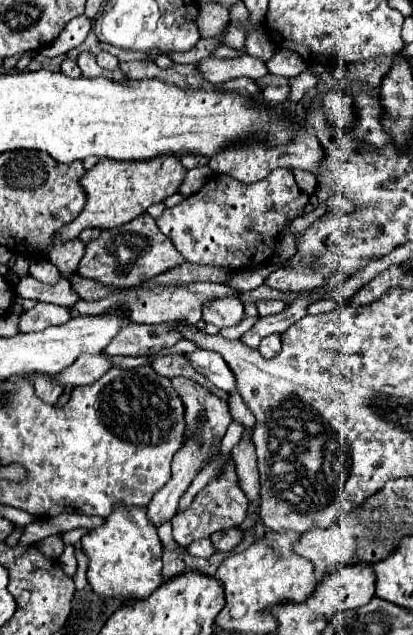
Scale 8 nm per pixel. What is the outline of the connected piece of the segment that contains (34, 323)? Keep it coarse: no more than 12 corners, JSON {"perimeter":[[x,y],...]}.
{"perimeter":[[37,303],[19,317],[21,333],[71,319],[69,307]]}

